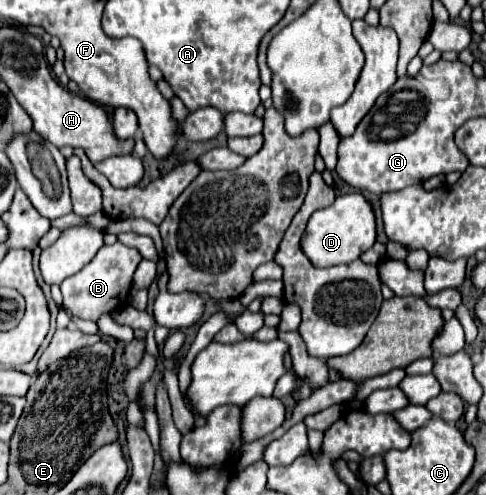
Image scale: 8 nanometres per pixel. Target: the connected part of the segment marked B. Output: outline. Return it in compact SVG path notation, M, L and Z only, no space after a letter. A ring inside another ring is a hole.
M115 242L113 246L103 246L97 256L75 276L61 282L63 292L63 304L79 318L83 320L97 320L101 314L109 314L117 306L121 306L121 296L125 294L125 302L131 290L133 272L137 264L141 262L141 254L135 248L127 248L121 242Z

